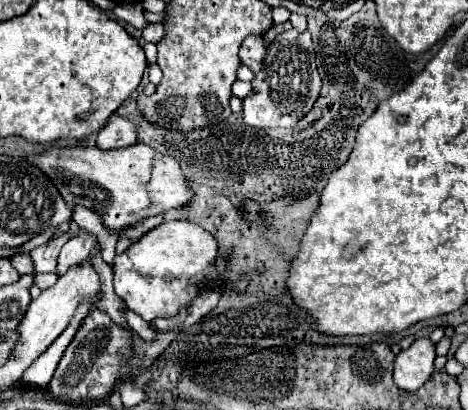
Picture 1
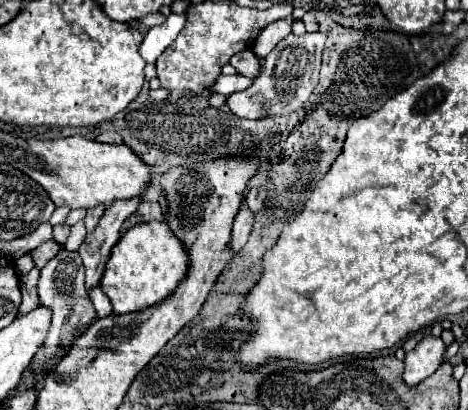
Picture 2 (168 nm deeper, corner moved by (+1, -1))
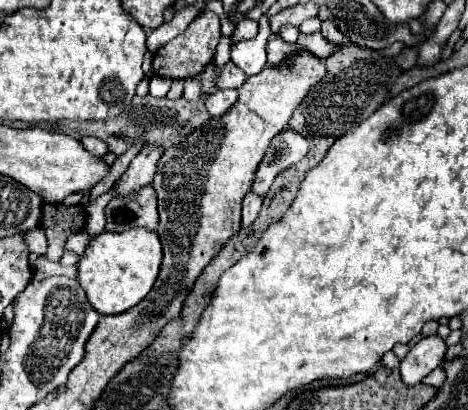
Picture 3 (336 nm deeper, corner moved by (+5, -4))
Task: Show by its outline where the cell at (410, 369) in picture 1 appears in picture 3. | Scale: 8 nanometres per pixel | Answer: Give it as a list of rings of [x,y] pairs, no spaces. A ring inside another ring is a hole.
[[[438,334],[422,338],[416,346],[412,346],[408,356],[400,364],[402,380],[410,386],[418,384],[424,376],[428,376],[434,368],[438,368],[444,362],[444,354],[446,342]]]

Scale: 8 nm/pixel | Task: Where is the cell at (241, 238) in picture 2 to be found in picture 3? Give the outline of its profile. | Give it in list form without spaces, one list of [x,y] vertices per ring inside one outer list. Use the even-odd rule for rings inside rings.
[[[252,190],[244,196],[244,202],[242,202],[242,226],[250,226],[256,220],[256,216],[258,216],[258,212],[262,208],[262,200],[264,200],[264,196],[260,196],[260,194],[252,192]]]

